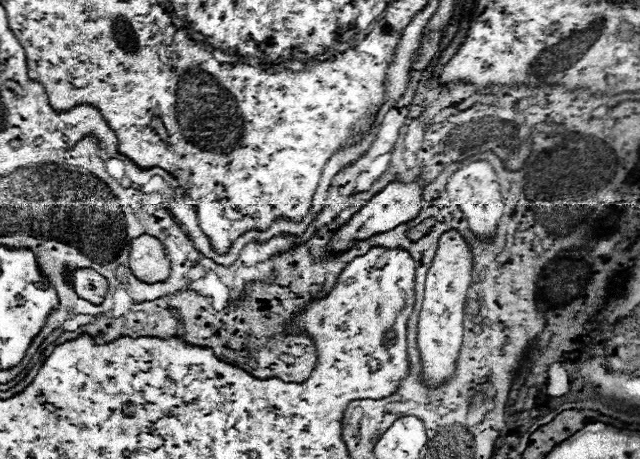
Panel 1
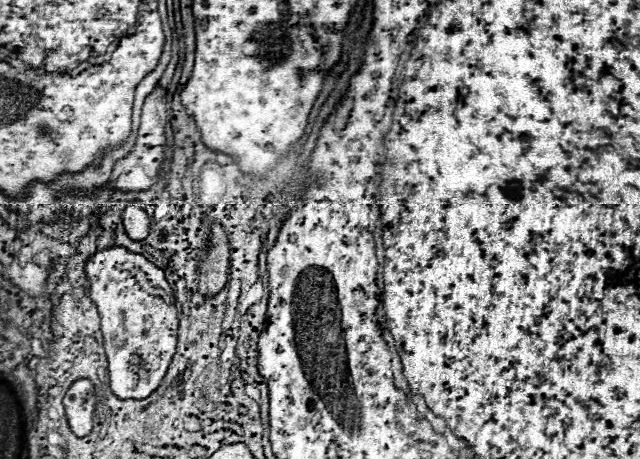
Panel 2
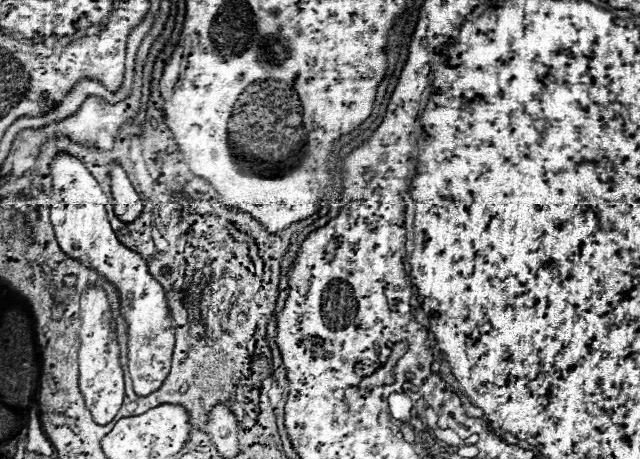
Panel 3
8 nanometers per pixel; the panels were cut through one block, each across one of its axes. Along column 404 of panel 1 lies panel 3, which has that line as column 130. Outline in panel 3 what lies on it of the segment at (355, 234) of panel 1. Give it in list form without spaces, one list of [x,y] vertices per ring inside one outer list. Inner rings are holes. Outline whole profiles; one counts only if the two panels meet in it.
[[[110,164],[110,176],[112,176],[112,198],[114,198],[114,212],[118,220],[122,222],[134,222],[142,212],[140,196],[134,192],[130,180],[126,178],[126,172],[120,164]]]

